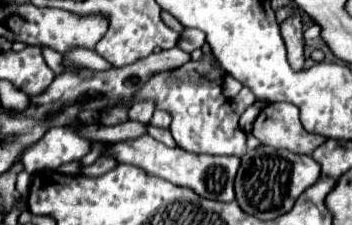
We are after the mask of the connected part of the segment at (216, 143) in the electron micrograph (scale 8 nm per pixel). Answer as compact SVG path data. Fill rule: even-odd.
M203 53L199 61L189 61L175 71L161 71L151 75L147 83L139 89L139 95L131 103L119 103L121 107L131 107L135 103L153 101L155 109L167 111L171 115L171 135L181 149L193 153L209 155L237 155L243 157L247 151L245 133L239 127L239 115L231 109L229 99L223 95L225 71L211 53Z

